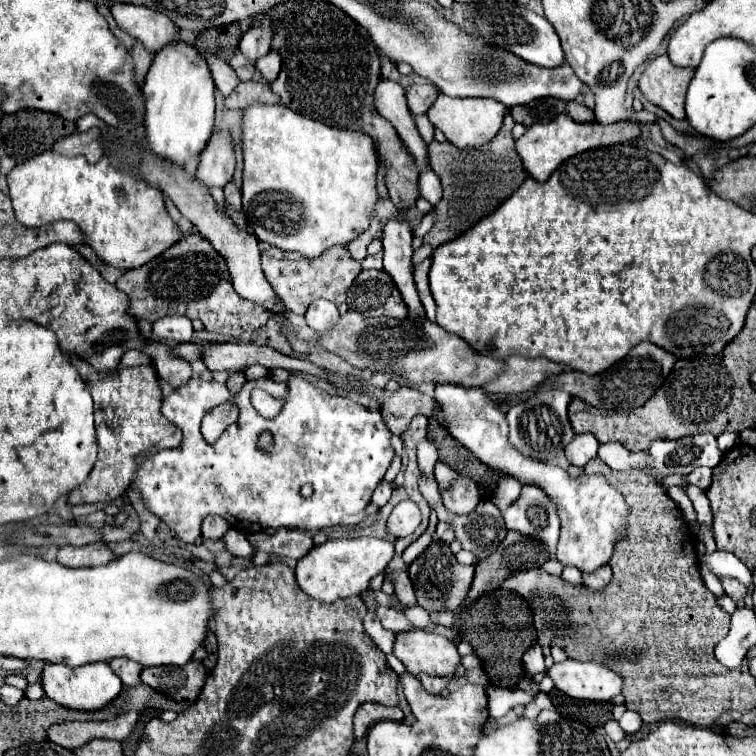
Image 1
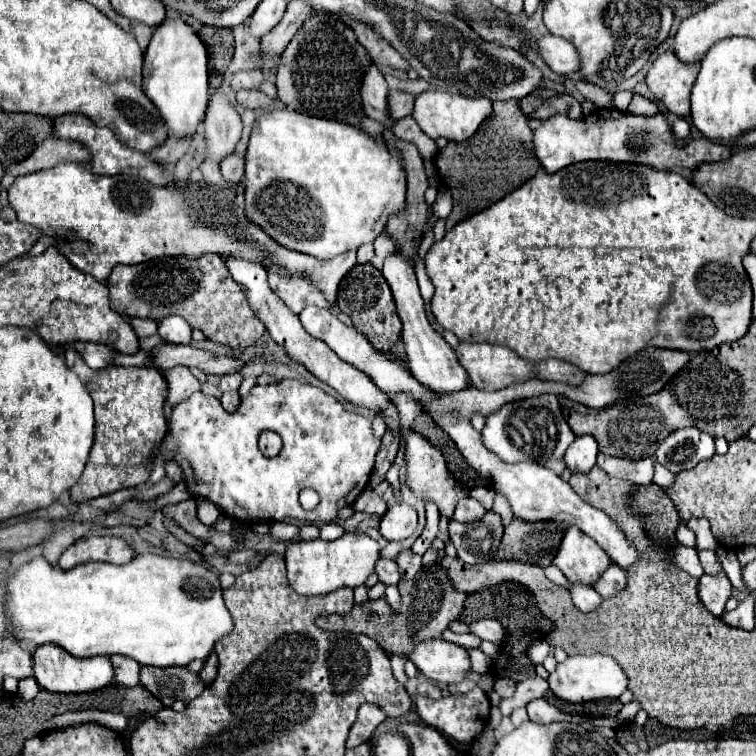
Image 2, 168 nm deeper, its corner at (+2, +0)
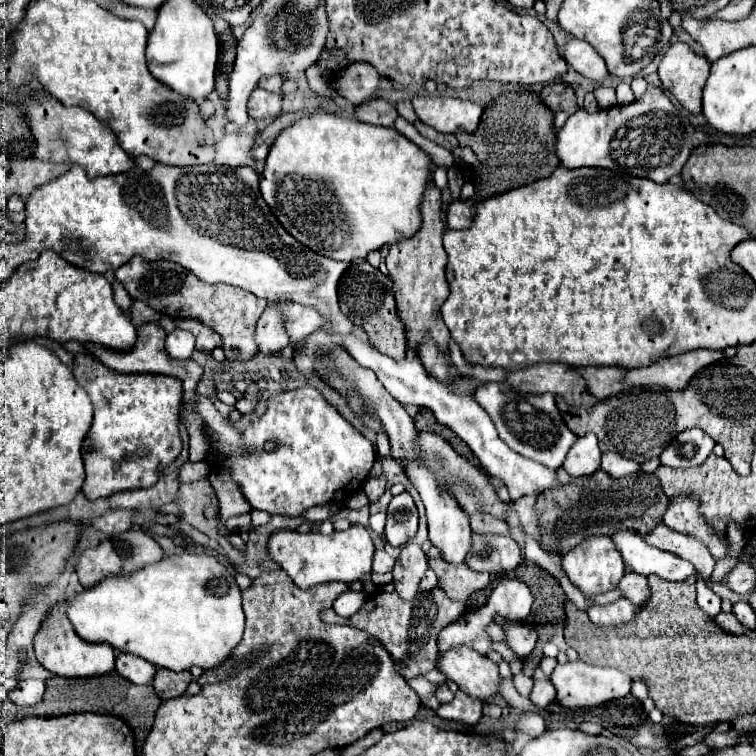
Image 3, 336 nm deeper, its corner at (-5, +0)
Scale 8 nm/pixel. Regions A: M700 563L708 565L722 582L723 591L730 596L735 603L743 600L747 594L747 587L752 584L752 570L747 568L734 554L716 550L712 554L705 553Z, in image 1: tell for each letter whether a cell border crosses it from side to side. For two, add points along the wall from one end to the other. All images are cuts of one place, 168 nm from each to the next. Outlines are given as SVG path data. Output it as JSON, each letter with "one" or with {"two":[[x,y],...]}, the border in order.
{"A":{"two":[[719,577],[735,577],[746,587]]}}

